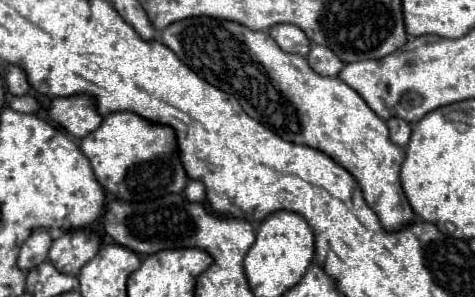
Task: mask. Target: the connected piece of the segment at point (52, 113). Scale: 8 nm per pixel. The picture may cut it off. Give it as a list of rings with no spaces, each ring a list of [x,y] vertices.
[[[85,95],[51,99],[47,115],[55,125],[63,127],[75,139],[89,135],[103,121],[103,117],[95,109],[93,99]]]

